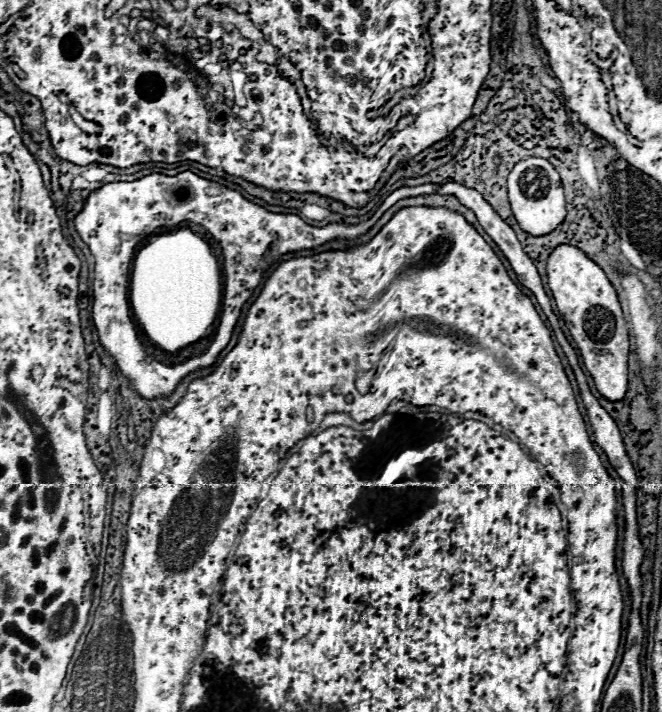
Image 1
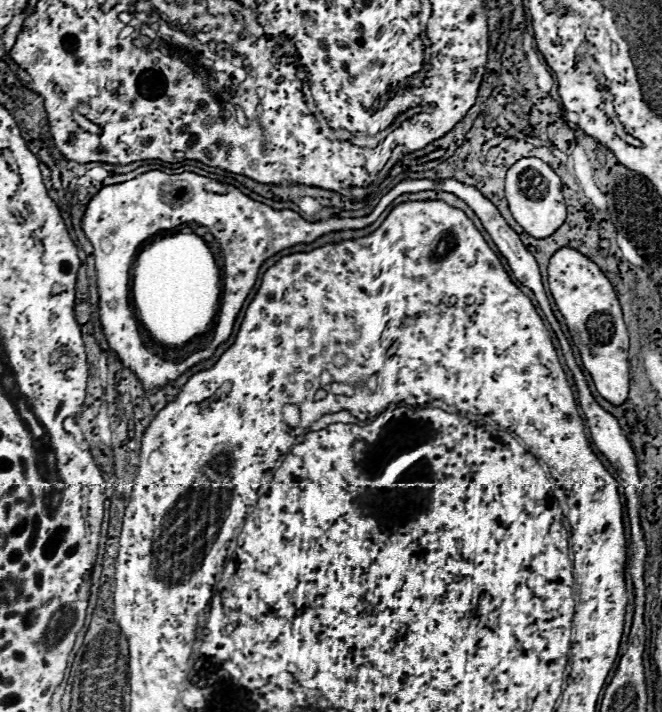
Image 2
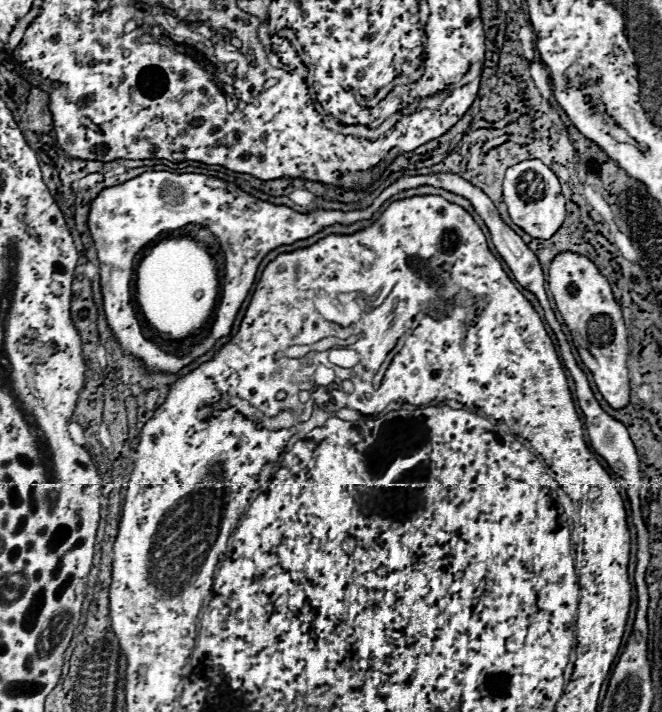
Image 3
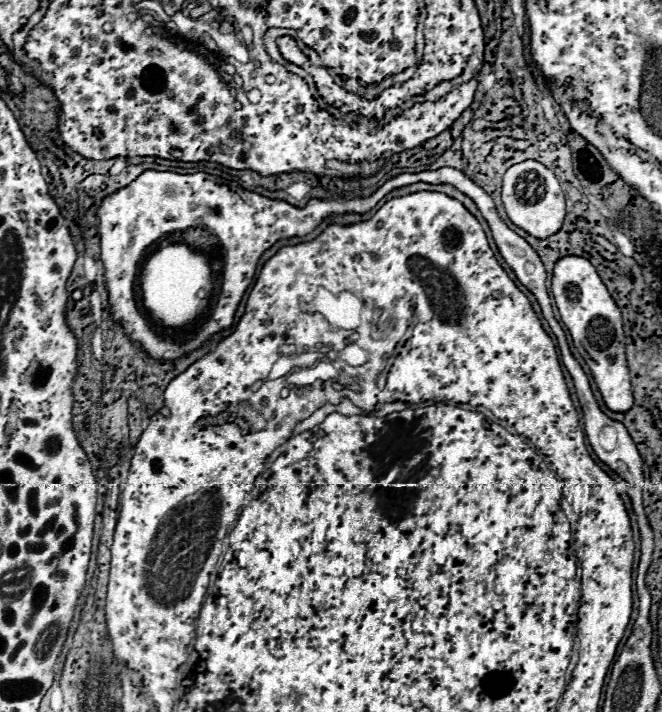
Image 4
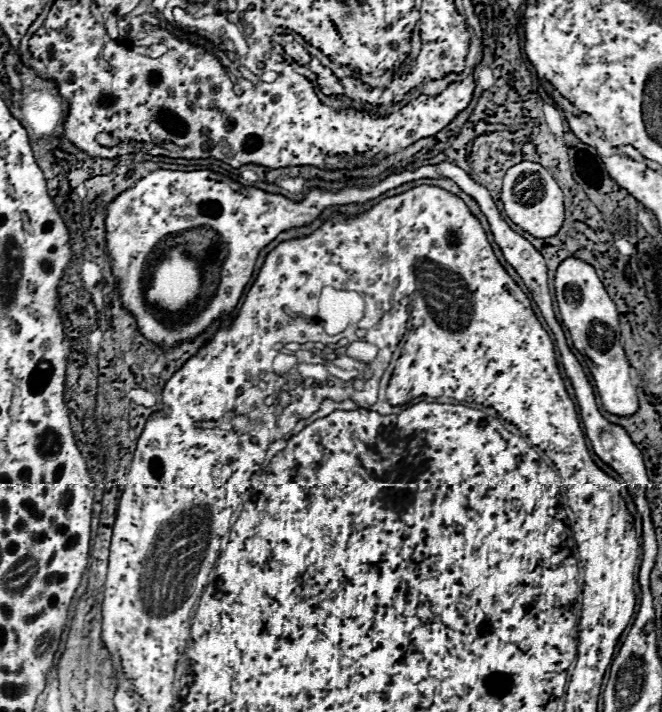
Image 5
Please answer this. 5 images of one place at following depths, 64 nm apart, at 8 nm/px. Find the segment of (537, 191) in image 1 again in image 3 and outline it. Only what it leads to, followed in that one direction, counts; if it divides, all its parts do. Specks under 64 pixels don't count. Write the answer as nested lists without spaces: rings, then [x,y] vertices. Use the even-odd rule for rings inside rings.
[[[536,158],[518,162],[506,170],[504,202],[508,206],[508,214],[512,222],[520,226],[524,232],[528,232],[530,236],[536,236],[540,240],[554,236],[566,218],[566,210],[564,210],[566,200],[560,192],[560,182],[556,174]]]

